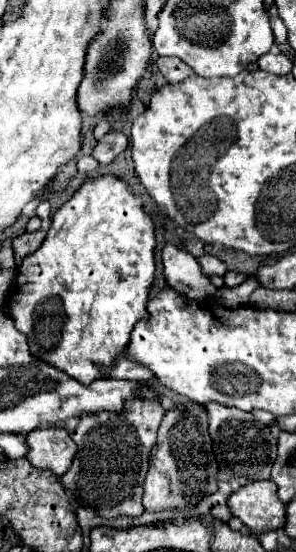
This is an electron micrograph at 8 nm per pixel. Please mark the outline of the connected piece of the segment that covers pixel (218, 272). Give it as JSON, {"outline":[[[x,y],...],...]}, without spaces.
{"outline":[[[205,254],[197,262],[199,262],[199,266],[201,266],[205,276],[223,276],[227,272],[227,266],[219,258],[215,258],[215,256]]]}

